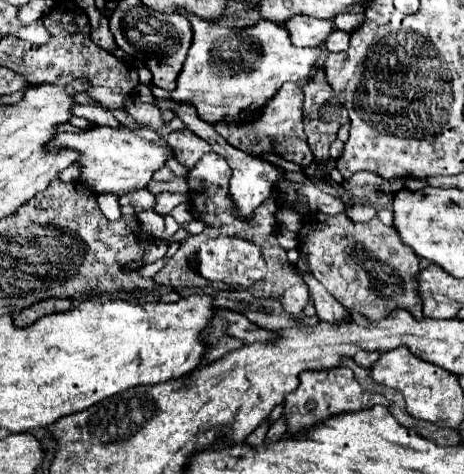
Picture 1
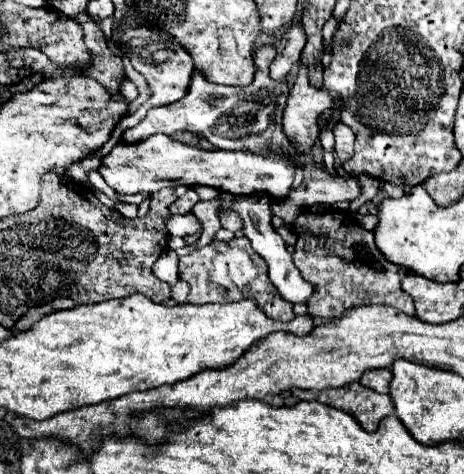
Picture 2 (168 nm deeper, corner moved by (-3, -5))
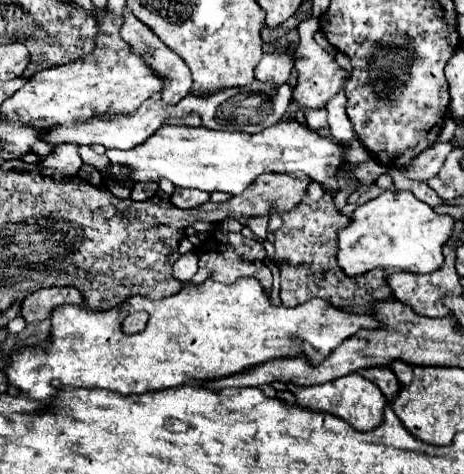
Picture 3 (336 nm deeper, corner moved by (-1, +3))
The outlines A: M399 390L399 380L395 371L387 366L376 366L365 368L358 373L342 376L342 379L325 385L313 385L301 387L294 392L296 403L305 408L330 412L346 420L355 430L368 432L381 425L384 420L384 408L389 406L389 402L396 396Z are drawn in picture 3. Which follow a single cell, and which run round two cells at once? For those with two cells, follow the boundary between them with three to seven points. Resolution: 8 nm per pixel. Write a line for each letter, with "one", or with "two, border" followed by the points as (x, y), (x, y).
A: two, border (358, 373), (367, 377), (380, 390), (388, 402)

